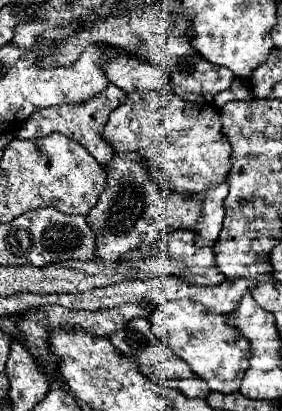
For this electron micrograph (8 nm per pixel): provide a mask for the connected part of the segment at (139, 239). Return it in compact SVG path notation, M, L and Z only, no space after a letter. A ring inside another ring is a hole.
M116 153L112 159L112 165L106 169L108 173L108 185L98 197L98 205L90 209L86 215L88 225L92 227L96 235L96 257L98 259L110 259L118 261L124 253L138 249L142 245L156 245L158 241L166 241L166 237L172 231L188 229L192 231L196 247L208 247L214 245L224 219L224 199L228 195L228 185L212 185L208 193L202 193L200 197L176 197L172 191L158 189L156 181L150 181L146 165L140 161L140 155L132 153ZM168 197L176 197L178 201L166 201Z

